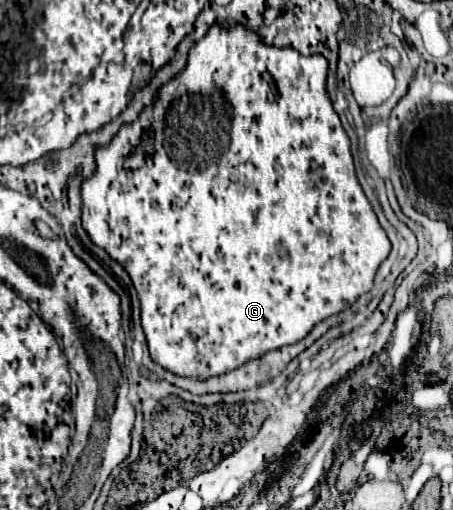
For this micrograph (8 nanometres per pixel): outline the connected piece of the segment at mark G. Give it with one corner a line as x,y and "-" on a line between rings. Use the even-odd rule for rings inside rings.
212,24
210,30
206,32
206,36
204,36
202,40
198,40
198,42
192,44
192,48
190,48
190,52
188,52
186,68
184,68
180,74
176,74
172,80
168,80
166,84
162,84
162,86
158,88
158,92
156,92
156,102
150,104
150,106
146,106
146,108
140,112
140,116
138,116
132,124
124,124
124,126
116,132
116,136
110,140
108,146
96,146
96,148
94,148
96,172
94,172
90,178
84,178
82,184
80,184
82,226
84,226
84,230
88,232
90,240
92,240
96,246
104,248
104,250
110,254
110,258
116,260
118,264
122,264
122,266
126,268
126,272
130,274
130,278
132,278
132,282
134,282
134,288
136,288
136,292
138,292
138,298
140,298
140,316
142,316
142,328
144,328
144,334
146,334
150,358
152,358
156,364
160,364
166,372
172,372
172,374
178,374
178,376
184,376
184,378
196,378
196,380
208,380
208,378
212,378
212,376
220,376
220,374
224,374
224,372
232,372
232,370
244,366
248,360
260,358
262,354
266,354
266,352
270,352
270,350
276,350
276,348
282,348
282,346
300,342
304,336
308,336
308,332
314,328
316,322
326,320
328,316
332,316
332,314
336,314
336,312
342,312
344,308
348,308
350,304
354,304
362,294
366,294
366,292
372,288
374,274
376,274
378,266
388,258
388,254
390,254
390,250
392,250
392,244
390,244
390,240
388,240
384,228
380,226
380,222
378,222
378,218
376,218
376,214
374,214
374,210
372,210
372,206
370,206
366,194
362,192
362,186
360,186
358,178
356,178
354,162
352,162
352,154
350,154
350,138
348,138
348,134
344,132
344,128
342,128
342,124
340,124
340,118
338,118
338,114
336,114
336,110
334,110
334,106
332,106
332,100
330,100
330,96
328,96
328,90
326,90
326,74
328,74
328,60
324,60
324,56
302,56
302,54
296,52
294,48
268,46
268,44
264,44
264,42
260,40
258,32
254,32
254,30
250,30
250,28
242,26
242,24
236,24
236,26
230,26
230,28
222,28
220,24
-
262,70
268,70
268,74
274,70
274,74
272,74
272,78
274,78
272,84
270,84
268,80
264,80
-
216,88
220,88
220,90
226,92
226,96
228,96
232,108
228,108
228,100
220,100
220,96
212,96
212,100
200,100
200,96
184,96
184,100
176,100
176,108
168,108
170,102
172,102
174,98
178,98
178,96
182,96
182,94
186,94
186,92
210,94
210,92
214,92
-
146,126
152,130
152,140
154,140
152,154
146,154
144,162
142,162
138,168
128,168
128,166
124,166
124,158
132,154
132,150
136,148
136,144
138,144
138,140
140,140
140,136
142,136
142,130
144,130
-
168,152
176,152
178,166
176,166
176,162
168,156

